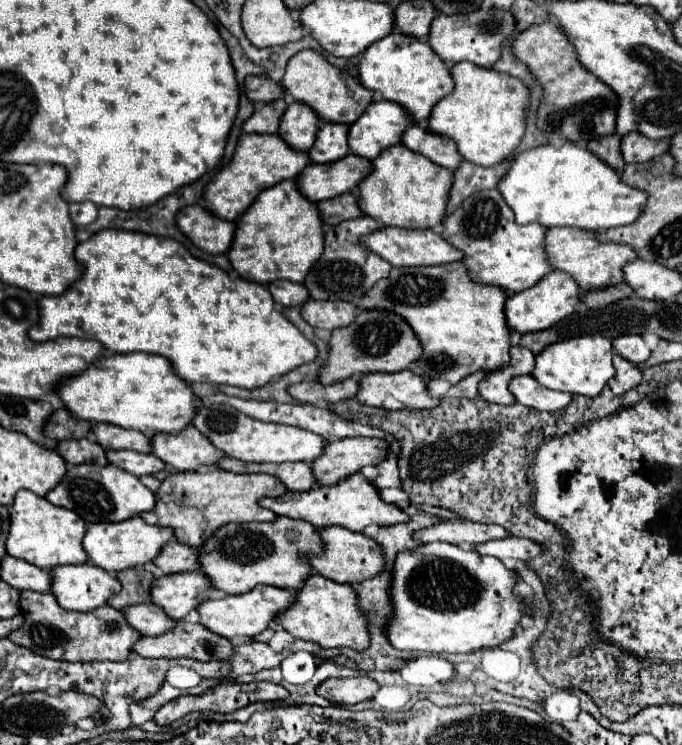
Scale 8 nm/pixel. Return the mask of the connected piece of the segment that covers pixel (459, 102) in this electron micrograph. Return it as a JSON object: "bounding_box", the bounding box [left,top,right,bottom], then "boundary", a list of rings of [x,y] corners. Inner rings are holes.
{"bounding_box":[427,62,529,166],"boundary":[[[457,62],[451,66],[451,76],[455,88],[431,110],[427,120],[429,130],[453,138],[461,158],[477,166],[493,166],[505,160],[519,146],[525,132],[525,108],[529,102],[525,84],[509,74],[471,66],[471,62]]]}

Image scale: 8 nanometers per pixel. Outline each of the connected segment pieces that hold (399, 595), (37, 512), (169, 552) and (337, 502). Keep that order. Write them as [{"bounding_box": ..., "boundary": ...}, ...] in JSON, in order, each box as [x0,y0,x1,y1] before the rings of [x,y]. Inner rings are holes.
[{"bounding_box":[385,520,527,652],"boundary":[[[451,520],[413,532],[413,538],[421,542],[421,546],[399,552],[391,572],[389,594],[393,616],[385,626],[385,636],[391,646],[397,650],[419,652],[475,652],[495,648],[509,640],[519,624],[519,618],[527,614],[527,604],[523,598],[513,594],[517,574],[505,568],[497,558],[453,546],[475,546],[507,536],[507,530],[495,524]]]},{"bounding_box":[5,490,87,568],"boundary":[[[19,490],[11,504],[9,518],[11,518],[11,528],[5,542],[9,556],[25,560],[39,568],[79,564],[75,560],[87,560],[87,554],[83,554],[83,546],[81,546],[87,526],[75,512],[63,510],[61,506],[51,504],[43,496],[37,496],[29,490]],[[41,562],[53,562],[53,564],[41,564]]]},{"bounding_box":[153,542,199,574],"boundary":[[[167,542],[153,564],[161,568],[165,574],[175,574],[175,572],[189,572],[189,570],[199,570],[199,564],[195,562],[197,548],[183,546],[181,542]]]},{"bounding_box":[259,474,409,532],"boundary":[[[351,474],[343,482],[337,482],[333,486],[321,486],[321,488],[311,488],[305,492],[285,492],[283,496],[277,498],[261,498],[259,506],[273,510],[277,516],[287,516],[287,518],[299,518],[315,528],[325,528],[325,526],[341,526],[351,532],[363,532],[367,526],[377,524],[377,526],[391,526],[399,522],[407,522],[409,516],[399,510],[393,504],[383,504],[379,492],[375,486],[363,478],[361,474]]]}]

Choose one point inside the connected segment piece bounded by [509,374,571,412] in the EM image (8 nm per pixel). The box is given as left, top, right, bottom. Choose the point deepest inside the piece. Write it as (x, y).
(528, 392)

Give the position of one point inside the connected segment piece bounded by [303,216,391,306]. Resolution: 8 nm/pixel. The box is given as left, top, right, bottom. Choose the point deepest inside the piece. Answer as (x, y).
(346, 270)

